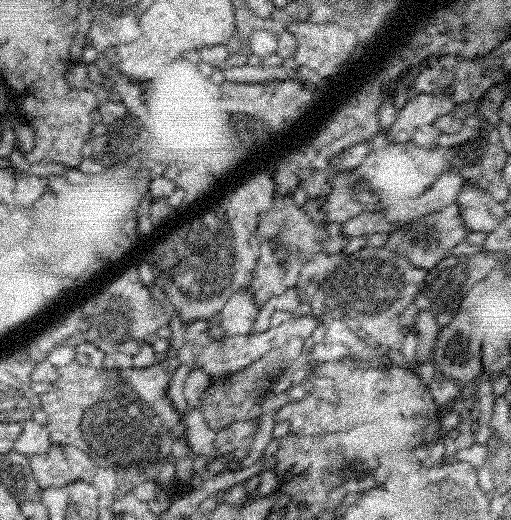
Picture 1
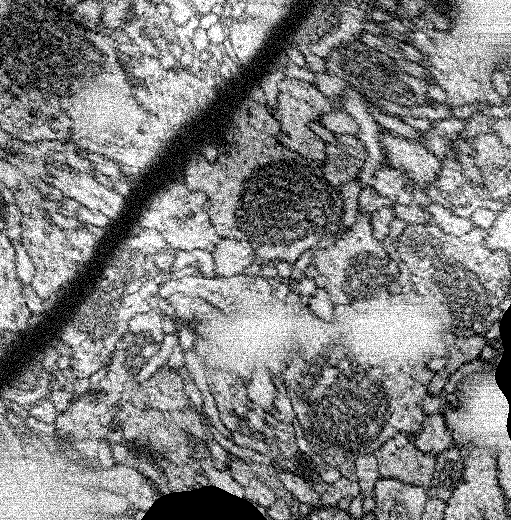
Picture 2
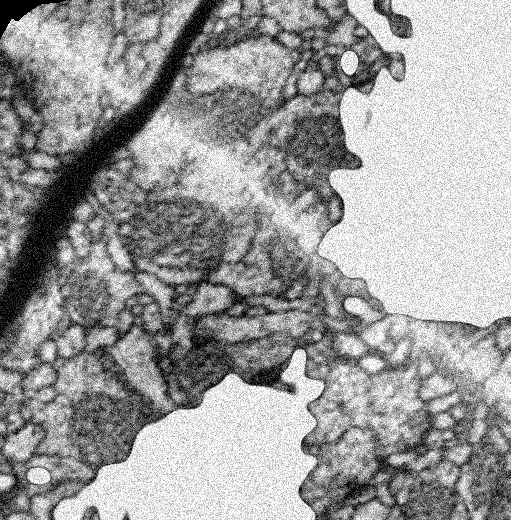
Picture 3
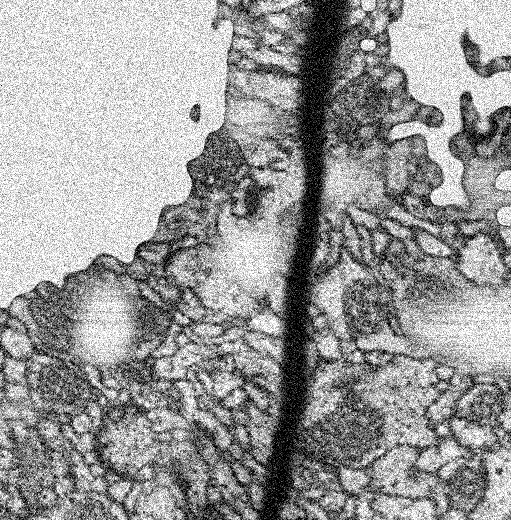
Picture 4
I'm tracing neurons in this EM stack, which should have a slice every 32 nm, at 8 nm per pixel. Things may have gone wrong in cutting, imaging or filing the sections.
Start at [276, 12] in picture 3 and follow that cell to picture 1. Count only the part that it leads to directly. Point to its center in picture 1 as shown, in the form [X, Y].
[321, 47]

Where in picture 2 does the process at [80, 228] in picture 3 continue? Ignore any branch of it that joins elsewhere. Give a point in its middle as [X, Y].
[380, 222]

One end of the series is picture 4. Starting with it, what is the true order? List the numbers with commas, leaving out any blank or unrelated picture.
4, 2, 1, 3

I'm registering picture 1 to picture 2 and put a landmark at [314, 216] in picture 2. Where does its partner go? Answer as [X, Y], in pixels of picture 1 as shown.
[171, 256]

